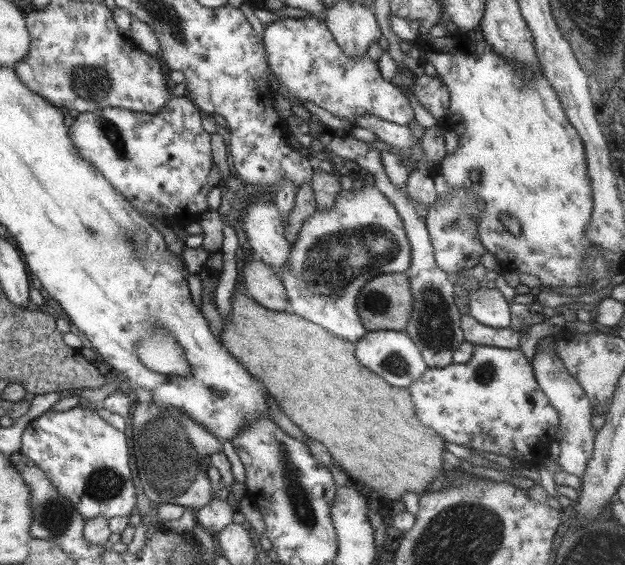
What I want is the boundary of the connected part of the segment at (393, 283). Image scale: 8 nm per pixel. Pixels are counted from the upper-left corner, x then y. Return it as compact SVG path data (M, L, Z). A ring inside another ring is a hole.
M392 273L376 276L364 287L356 299L358 315L367 331L391 330L406 332L406 325L414 308L414 296L407 273Z

